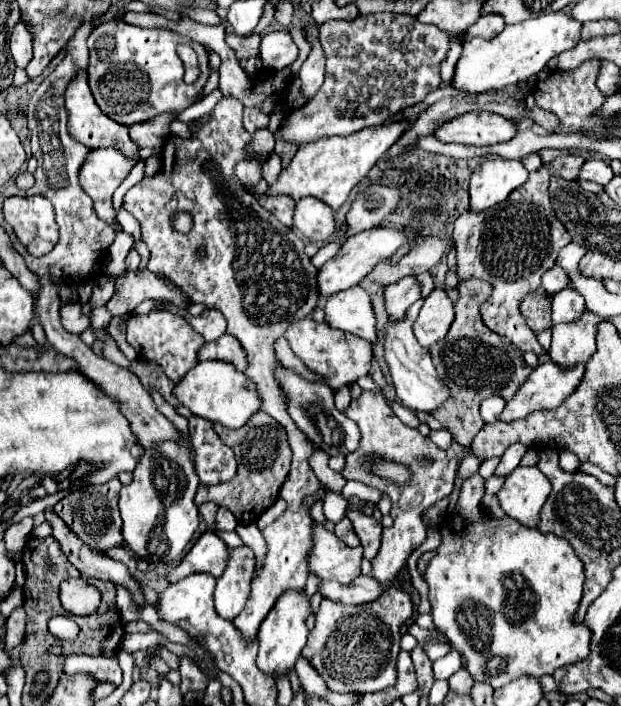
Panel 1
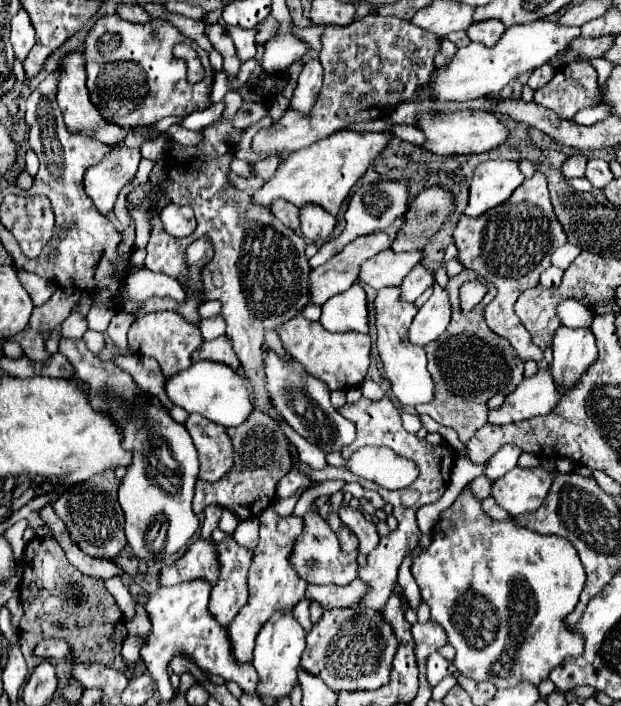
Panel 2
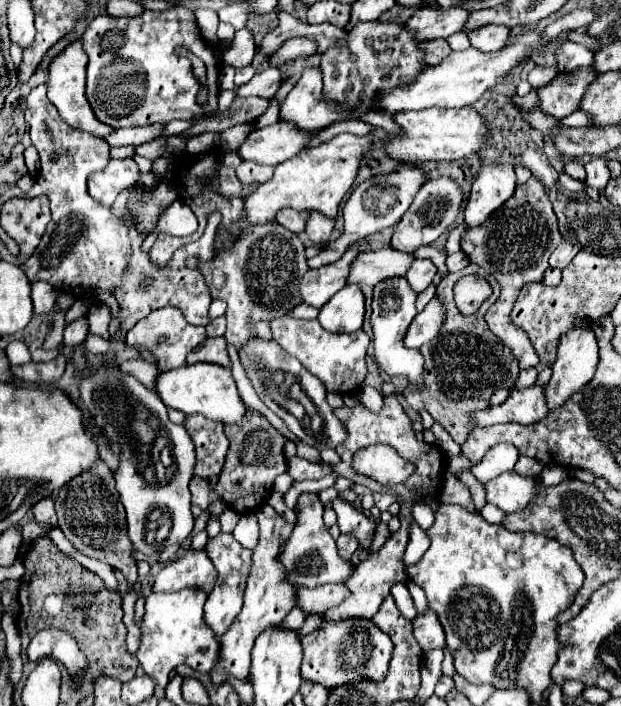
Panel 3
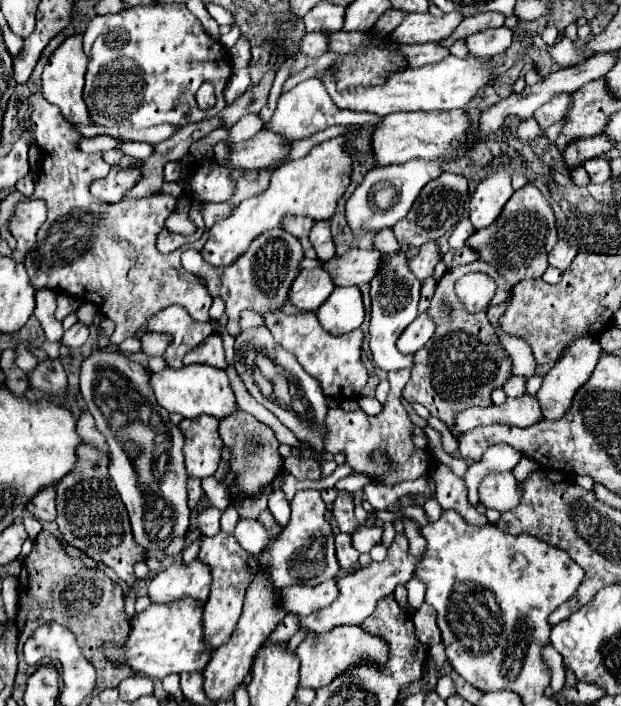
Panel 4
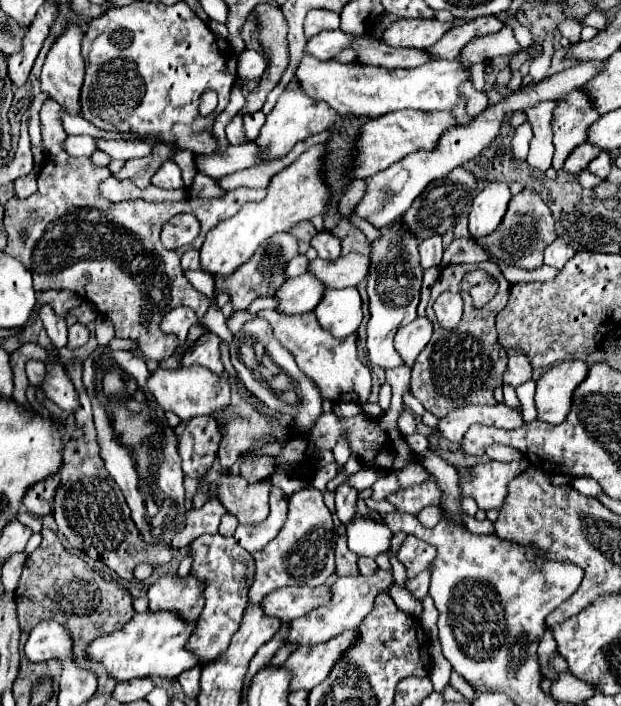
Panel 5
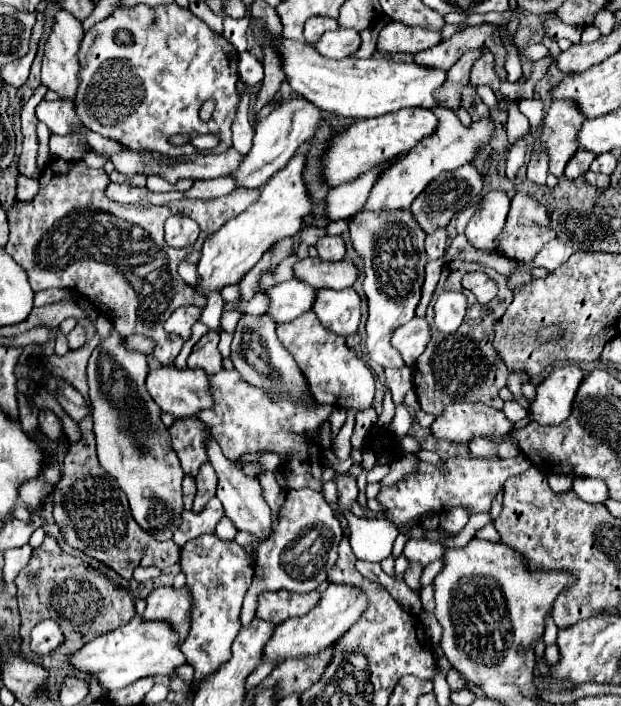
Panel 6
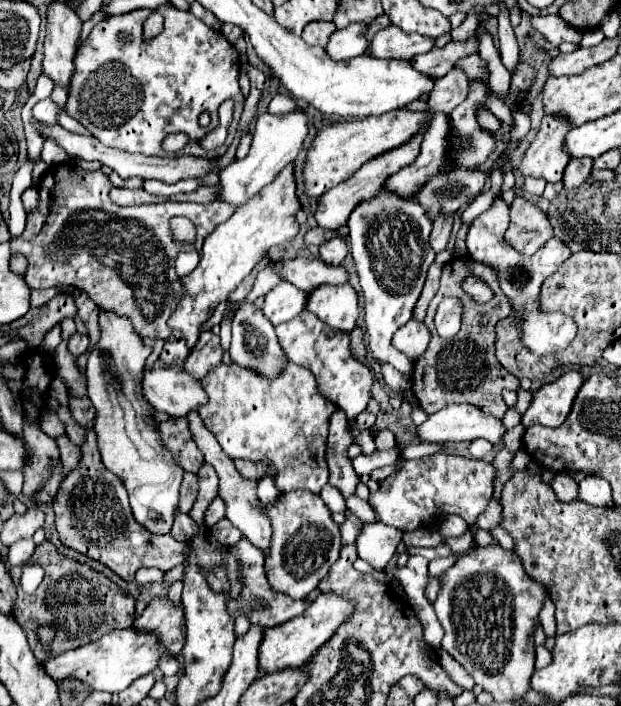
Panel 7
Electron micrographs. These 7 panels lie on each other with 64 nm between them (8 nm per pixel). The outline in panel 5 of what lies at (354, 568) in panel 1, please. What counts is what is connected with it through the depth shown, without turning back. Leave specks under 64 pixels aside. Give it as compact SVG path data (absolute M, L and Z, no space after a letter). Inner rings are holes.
M312 486L298 490L288 500L288 518L280 534L274 538L274 542L268 542L264 550L252 554L256 560L256 576L248 594L250 602L260 602L266 594L282 586L314 588L324 584L336 572L334 564L336 536L338 532L334 528L332 514L322 500L322 492Z

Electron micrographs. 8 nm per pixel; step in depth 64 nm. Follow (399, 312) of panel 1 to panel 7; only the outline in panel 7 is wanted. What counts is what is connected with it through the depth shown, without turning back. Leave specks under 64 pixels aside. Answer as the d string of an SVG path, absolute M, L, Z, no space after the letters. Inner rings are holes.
M440 216L440 220L434 220L434 228L430 232L430 248L434 252L446 250L450 230L452 230L452 216Z

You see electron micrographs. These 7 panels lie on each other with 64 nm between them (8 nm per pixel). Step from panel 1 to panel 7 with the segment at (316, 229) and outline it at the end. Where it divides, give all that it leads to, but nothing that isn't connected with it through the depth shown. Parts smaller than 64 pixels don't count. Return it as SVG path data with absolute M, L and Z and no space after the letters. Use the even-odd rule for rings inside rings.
M332 238L332 240L328 240L328 242L324 242L320 246L320 258L326 264L338 266L338 264L342 264L346 254L348 254L348 246L346 246L346 242L342 238Z

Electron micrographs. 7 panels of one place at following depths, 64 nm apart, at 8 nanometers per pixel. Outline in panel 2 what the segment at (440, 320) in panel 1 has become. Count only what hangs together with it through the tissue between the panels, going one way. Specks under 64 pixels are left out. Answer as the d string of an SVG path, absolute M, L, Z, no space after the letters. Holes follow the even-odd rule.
M435 282L434 292L430 300L418 310L412 326L410 326L410 340L412 344L424 346L436 340L450 324L452 318L452 308L448 300L448 292Z

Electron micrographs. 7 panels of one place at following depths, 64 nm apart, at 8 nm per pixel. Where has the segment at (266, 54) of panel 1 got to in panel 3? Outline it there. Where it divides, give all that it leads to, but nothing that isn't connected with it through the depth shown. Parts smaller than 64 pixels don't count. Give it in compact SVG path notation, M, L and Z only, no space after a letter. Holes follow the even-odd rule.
M290 38L290 40L282 42L282 46L268 56L268 66L270 68L280 68L280 66L284 66L284 64L288 64L288 62L300 58L300 56L310 56L314 52L316 52L316 44L312 40Z

